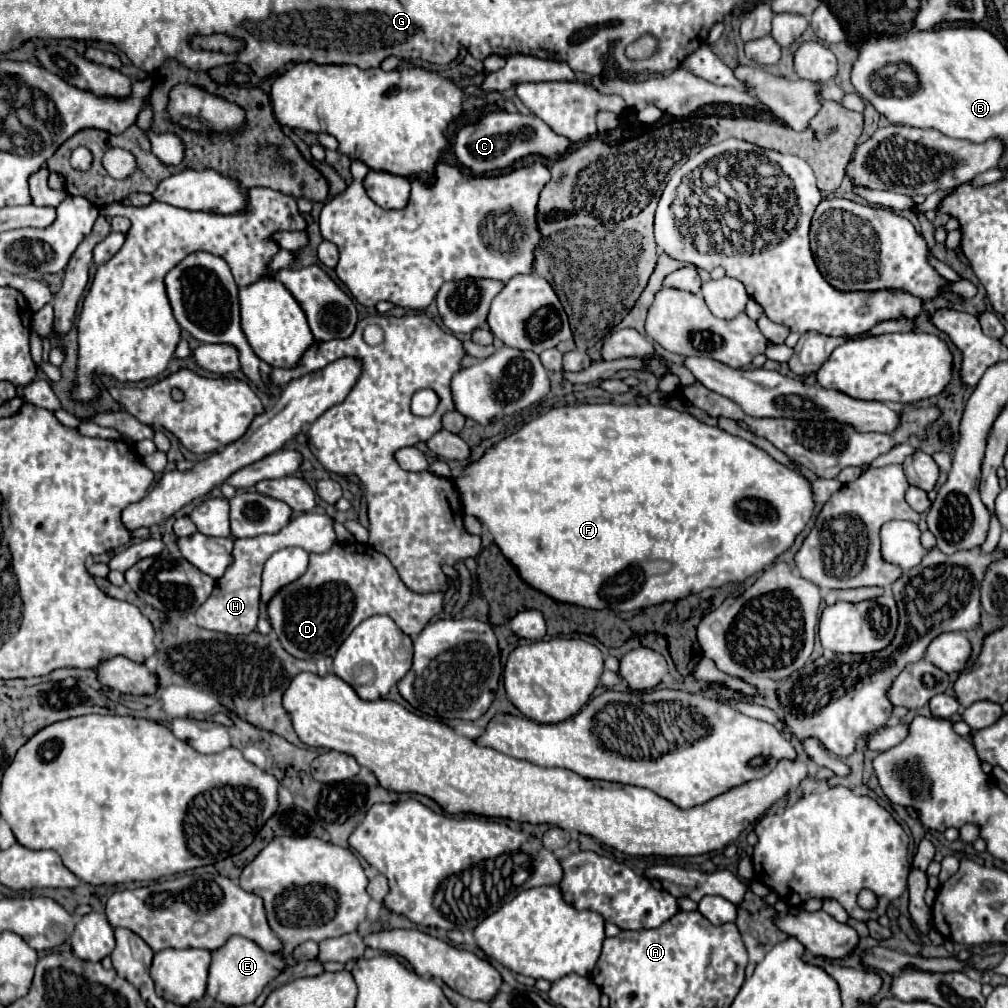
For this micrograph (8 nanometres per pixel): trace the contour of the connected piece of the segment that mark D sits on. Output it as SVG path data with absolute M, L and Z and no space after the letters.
M351 542L351 544L335 544L329 552L323 554L311 554L309 556L309 568L307 572L297 578L295 582L283 586L273 600L267 606L269 620L273 624L273 632L279 636L281 646L293 654L295 658L301 660L319 660L333 656L337 648L343 644L343 640L351 634L355 626L359 626L365 618L375 616L375 614L387 614L395 620L395 624L405 632L405 634L419 634L431 618L443 612L443 594L415 594L405 588L401 582L397 570L391 566L389 558L381 552L377 552L369 544L361 542Z

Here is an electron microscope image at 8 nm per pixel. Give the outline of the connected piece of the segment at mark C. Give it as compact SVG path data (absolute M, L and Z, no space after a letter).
M491 112L487 114L483 120L479 120L477 124L469 124L465 128L459 130L457 138L455 138L455 156L459 158L459 162L467 168L471 168L475 174L485 174L497 168L505 168L511 162L529 156L529 154L537 154L549 160L555 158L563 158L567 154L571 146L571 140L565 140L565 136L557 136L557 132L553 132L541 118L537 118L535 114L521 114L521 112Z

